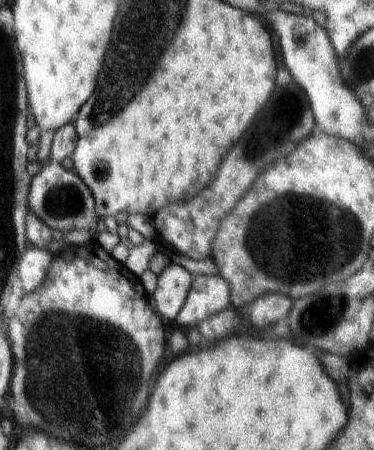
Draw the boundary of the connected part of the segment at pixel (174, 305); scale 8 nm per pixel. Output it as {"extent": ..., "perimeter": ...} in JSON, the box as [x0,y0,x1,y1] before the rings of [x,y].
{"extent":[152,264,193,321],"perimeter":[[[169,264],[158,275],[157,289],[152,294],[158,313],[174,321],[190,292],[192,279],[193,274],[183,266]]]}

